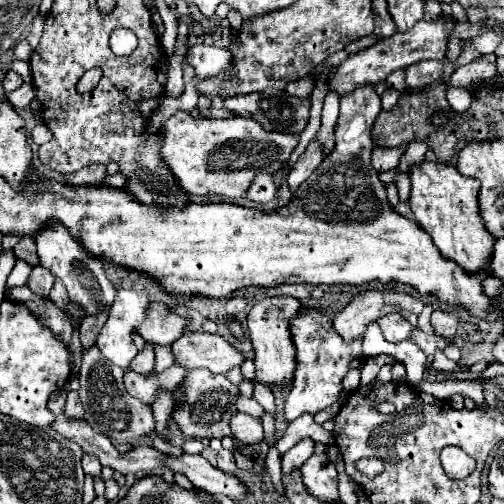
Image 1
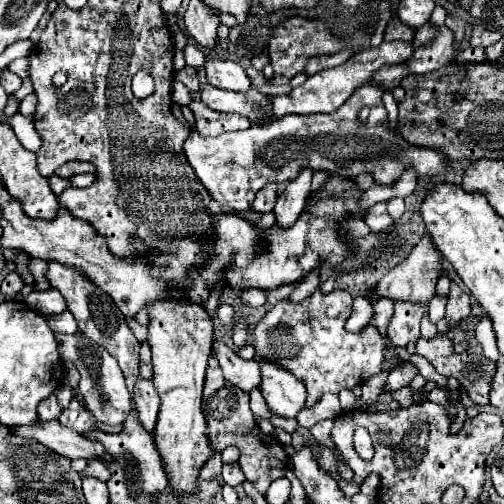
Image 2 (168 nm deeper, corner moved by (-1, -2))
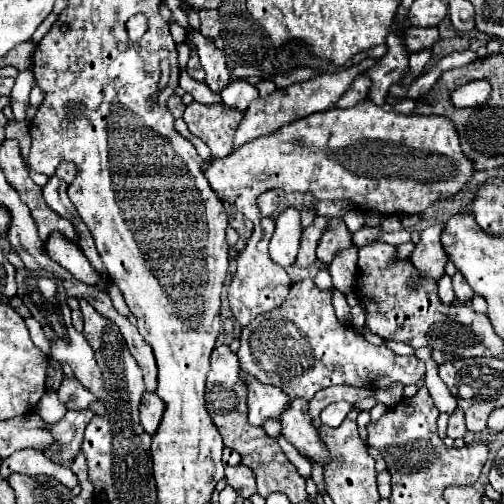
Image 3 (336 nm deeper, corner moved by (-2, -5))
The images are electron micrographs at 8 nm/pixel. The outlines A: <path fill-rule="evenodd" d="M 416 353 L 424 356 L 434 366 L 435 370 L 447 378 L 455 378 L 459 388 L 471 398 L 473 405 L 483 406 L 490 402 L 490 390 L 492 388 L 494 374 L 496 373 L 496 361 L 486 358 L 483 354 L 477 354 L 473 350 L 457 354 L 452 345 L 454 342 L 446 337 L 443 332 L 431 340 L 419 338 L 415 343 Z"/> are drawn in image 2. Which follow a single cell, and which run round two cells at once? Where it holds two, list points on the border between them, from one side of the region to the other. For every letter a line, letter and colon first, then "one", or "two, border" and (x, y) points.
A: one

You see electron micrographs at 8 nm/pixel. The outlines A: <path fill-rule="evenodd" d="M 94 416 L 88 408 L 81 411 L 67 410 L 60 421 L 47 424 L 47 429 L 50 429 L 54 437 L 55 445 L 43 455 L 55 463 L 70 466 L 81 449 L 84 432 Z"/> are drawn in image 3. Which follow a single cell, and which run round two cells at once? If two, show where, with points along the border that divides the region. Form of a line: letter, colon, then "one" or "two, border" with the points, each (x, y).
A: one

